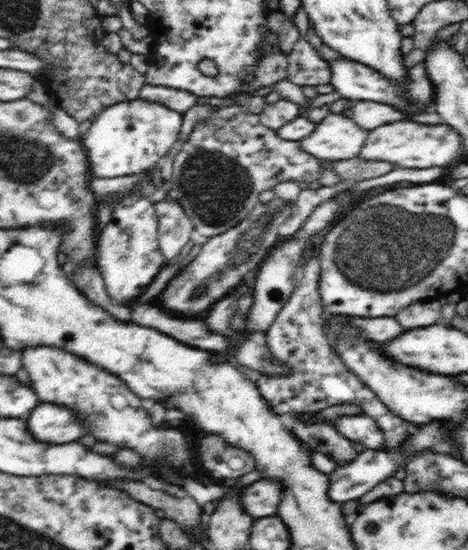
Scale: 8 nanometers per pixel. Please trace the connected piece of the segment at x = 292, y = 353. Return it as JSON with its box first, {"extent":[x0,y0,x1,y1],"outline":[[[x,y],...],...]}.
{"extent":[240,252,417,450],"outline":[[[319,252],[311,254],[307,257],[300,270],[298,283],[293,290],[293,294],[287,299],[287,302],[281,307],[277,313],[273,325],[267,330],[267,338],[264,344],[272,356],[274,362],[284,364],[288,370],[288,375],[265,375],[255,369],[247,366],[242,366],[240,372],[246,374],[257,385],[260,395],[263,400],[268,404],[268,407],[275,414],[295,414],[299,416],[301,412],[317,412],[323,410],[328,406],[335,406],[335,404],[356,404],[365,410],[365,414],[375,419],[377,426],[384,434],[385,446],[384,449],[399,450],[401,442],[407,440],[407,436],[415,434],[417,427],[413,423],[407,422],[408,430],[395,430],[395,426],[400,424],[401,418],[388,409],[388,406],[381,402],[381,399],[371,390],[360,378],[352,373],[338,356],[336,356],[333,348],[333,335],[327,333],[325,329],[325,315],[321,297],[319,297],[319,274],[321,274],[321,262]]]}

